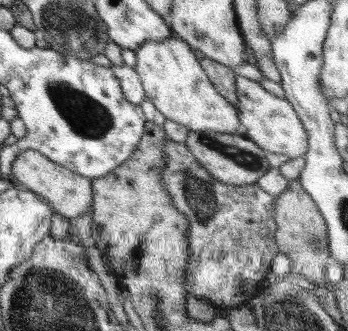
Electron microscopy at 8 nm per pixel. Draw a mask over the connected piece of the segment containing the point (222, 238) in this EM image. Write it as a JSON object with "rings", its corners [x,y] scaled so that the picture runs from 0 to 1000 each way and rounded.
{"rings":[[[474,420],[468,480],[474,508],[463,520],[463,559],[486,580],[503,631],[543,671],[546,773],[526,834],[532,879],[635,934],[707,921],[747,879],[750,852],[776,825],[784,779],[805,764],[793,737],[796,683],[784,656],[790,595],[756,577],[736,553],[670,562],[612,538],[583,498],[560,483],[532,432]]]}

